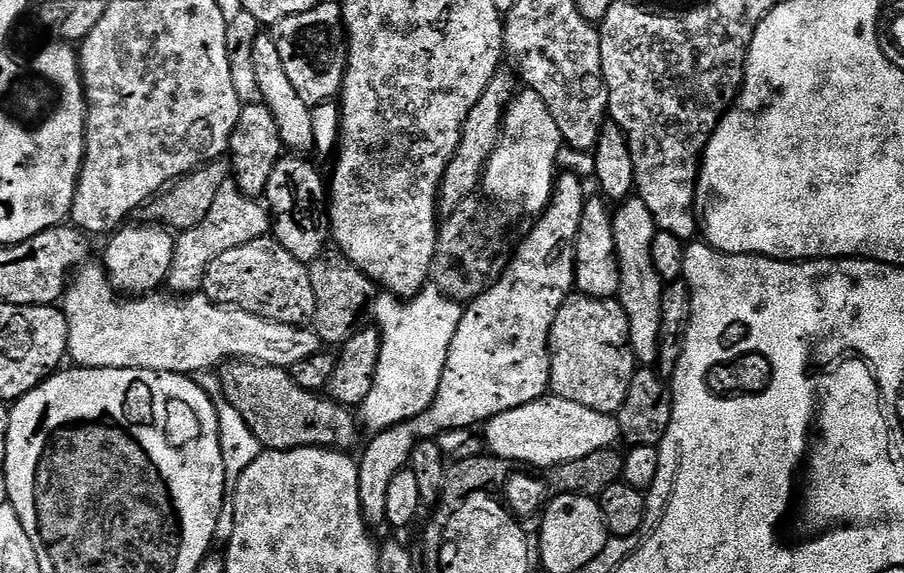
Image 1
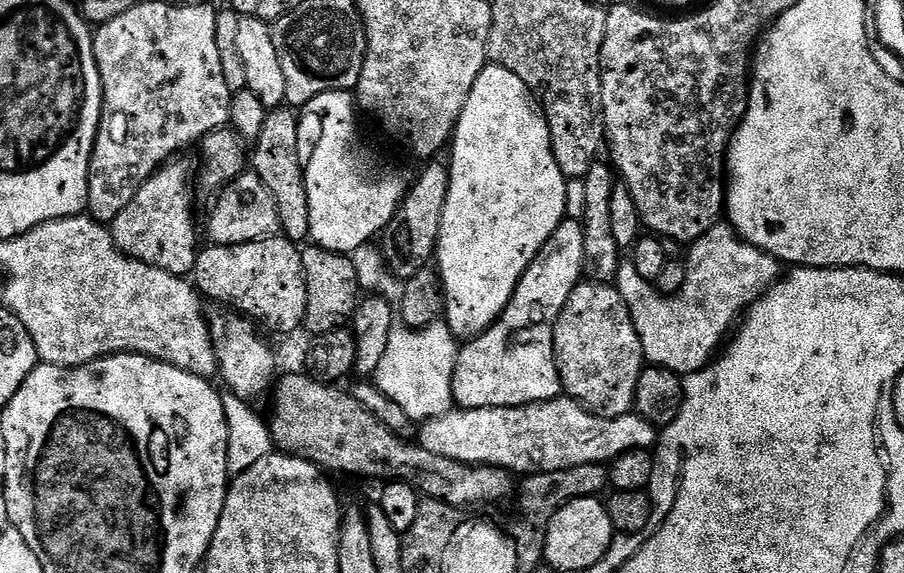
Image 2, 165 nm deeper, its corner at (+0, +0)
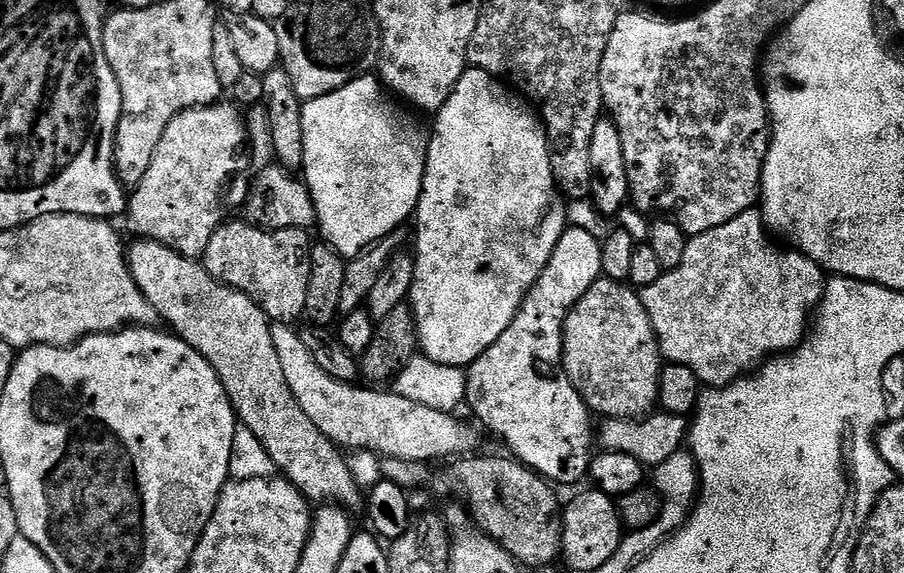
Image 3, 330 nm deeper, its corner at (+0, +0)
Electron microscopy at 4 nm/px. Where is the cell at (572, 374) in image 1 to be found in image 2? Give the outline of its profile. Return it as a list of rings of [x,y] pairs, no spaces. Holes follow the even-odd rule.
[[[591,282],[577,284],[556,323],[554,350],[563,391],[572,399],[606,418],[633,411],[638,378],[646,361],[638,330],[617,288]]]

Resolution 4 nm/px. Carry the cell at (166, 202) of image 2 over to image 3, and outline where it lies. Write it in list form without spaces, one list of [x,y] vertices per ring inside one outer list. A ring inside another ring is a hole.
[[[231,103],[207,104],[205,108],[191,108],[175,116],[166,126],[166,132],[154,150],[154,158],[150,158],[146,174],[142,174],[140,183],[131,189],[127,197],[126,217],[128,216],[128,224],[132,227],[131,235],[141,240],[158,242],[191,260],[200,260],[206,246],[210,246],[214,230],[222,223],[220,195],[224,192],[224,183],[236,172],[240,147],[243,149],[245,144],[244,121],[241,113]]]

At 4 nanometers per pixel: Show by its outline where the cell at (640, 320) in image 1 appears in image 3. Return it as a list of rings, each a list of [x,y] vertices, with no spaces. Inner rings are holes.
[[[756,210],[743,212],[738,214],[738,218],[726,222],[714,230],[706,230],[701,236],[691,237],[686,246],[686,254],[682,258],[680,265],[676,268],[667,269],[664,275],[658,278],[658,282],[639,289],[642,306],[650,318],[652,329],[656,331],[656,340],[660,344],[661,357],[667,363],[690,366],[690,370],[694,370],[694,374],[699,378],[701,385],[708,388],[724,388],[728,384],[741,379],[745,374],[751,373],[753,369],[763,365],[769,358],[775,357],[777,354],[790,352],[798,347],[801,340],[808,335],[810,331],[810,317],[815,313],[820,299],[824,297],[826,273],[824,269],[819,268],[813,260],[806,258],[802,253],[795,250],[783,252],[778,245],[772,243],[776,242],[766,231],[763,215]]]

